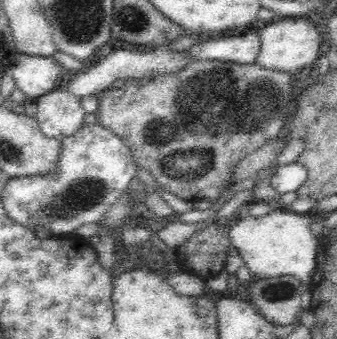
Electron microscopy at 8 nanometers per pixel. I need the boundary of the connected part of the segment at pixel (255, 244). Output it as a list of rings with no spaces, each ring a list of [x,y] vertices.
[[[287,207],[273,209],[263,217],[252,217],[237,221],[227,233],[230,246],[239,251],[239,256],[253,279],[292,275],[301,283],[311,283],[317,267],[320,243],[312,233],[305,215],[291,212]]]

